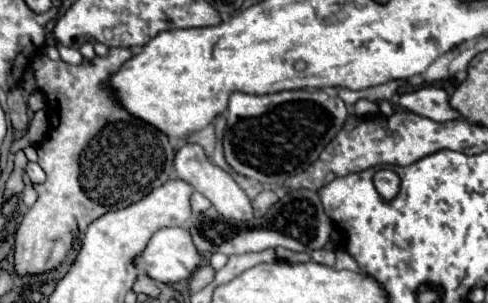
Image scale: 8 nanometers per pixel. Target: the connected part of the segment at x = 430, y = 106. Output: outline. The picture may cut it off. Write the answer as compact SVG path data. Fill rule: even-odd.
M425 86L415 92L399 96L397 104L413 114L431 118L435 122L445 122L445 120L455 120L459 118L459 112L449 108L449 96L445 90L435 88L435 86Z

